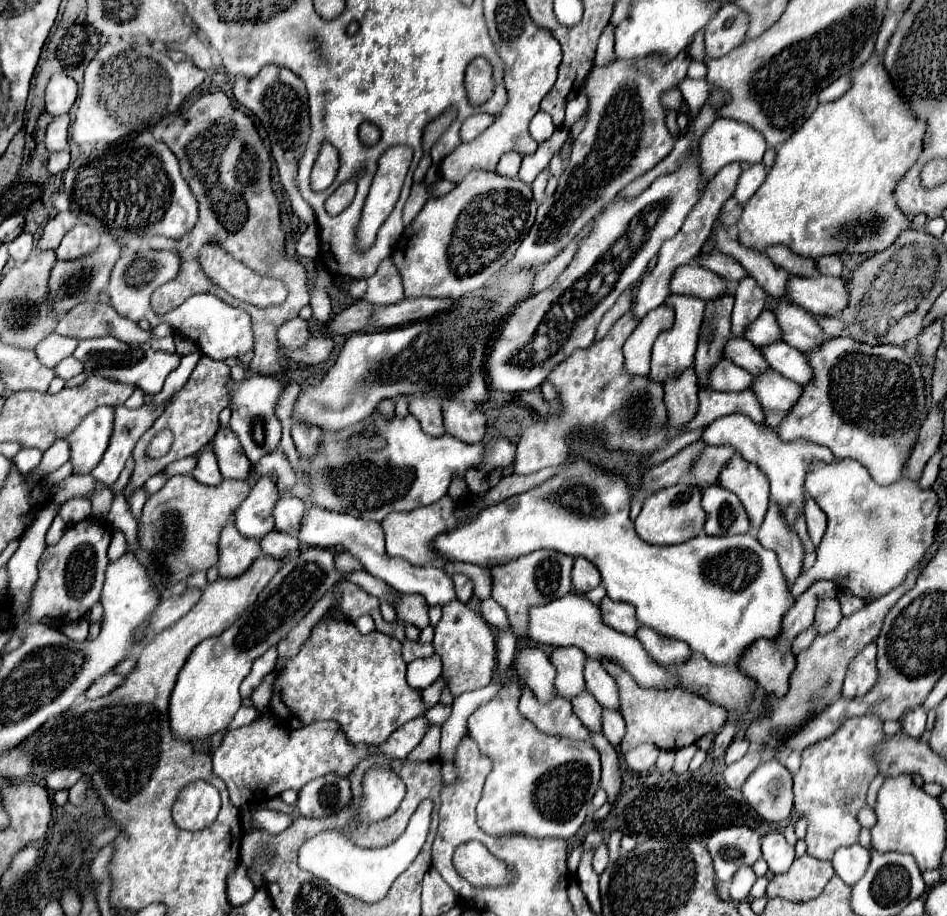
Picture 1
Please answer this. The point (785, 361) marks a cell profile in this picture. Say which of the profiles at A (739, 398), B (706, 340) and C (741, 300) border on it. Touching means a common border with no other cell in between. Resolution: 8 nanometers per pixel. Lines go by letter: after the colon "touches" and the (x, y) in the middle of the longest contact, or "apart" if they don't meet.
A: apart
B: apart
C: apart

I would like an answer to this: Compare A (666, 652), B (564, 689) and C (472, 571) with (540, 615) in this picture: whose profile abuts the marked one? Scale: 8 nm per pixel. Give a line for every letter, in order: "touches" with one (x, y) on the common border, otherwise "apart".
A: touches (647, 652)
B: touches (575, 646)
C: apart

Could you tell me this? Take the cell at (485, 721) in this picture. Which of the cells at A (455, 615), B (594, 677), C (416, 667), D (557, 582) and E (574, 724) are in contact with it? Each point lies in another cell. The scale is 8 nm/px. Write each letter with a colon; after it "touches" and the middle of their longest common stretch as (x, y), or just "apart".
A: touches (496, 655)
B: apart
C: apart
D: touches (507, 618)
E: touches (540, 730)

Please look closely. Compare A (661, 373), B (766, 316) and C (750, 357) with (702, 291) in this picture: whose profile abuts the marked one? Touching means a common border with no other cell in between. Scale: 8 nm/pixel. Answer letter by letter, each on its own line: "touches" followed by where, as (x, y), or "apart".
A: touches (689, 294)
B: apart
C: apart

